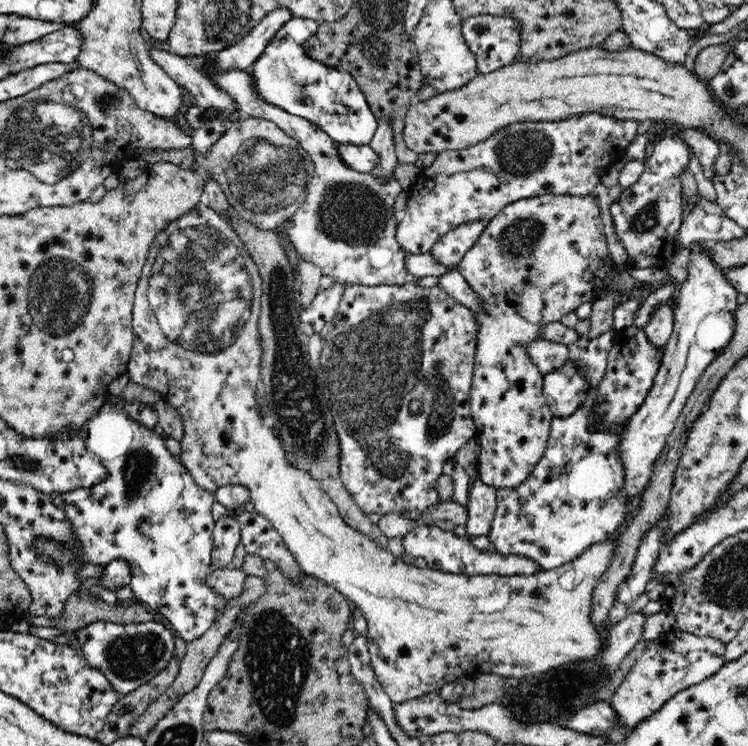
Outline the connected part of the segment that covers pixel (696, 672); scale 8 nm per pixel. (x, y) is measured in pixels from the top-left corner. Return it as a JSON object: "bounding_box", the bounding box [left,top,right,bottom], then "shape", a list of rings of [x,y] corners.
{"bounding_box":[608,630,725,729],"shape":[[[676,630],[651,641],[608,701],[616,711],[620,725],[632,729],[660,710],[678,692],[716,674],[725,663],[724,651],[725,644],[719,640]]]}

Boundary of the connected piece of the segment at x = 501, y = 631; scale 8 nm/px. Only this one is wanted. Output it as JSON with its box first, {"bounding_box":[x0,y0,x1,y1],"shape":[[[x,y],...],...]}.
{"bounding_box":[126,201,616,704],"shape":[[[201,201],[201,204],[195,210],[169,222],[164,231],[158,233],[151,243],[147,260],[141,272],[142,276],[140,276],[135,292],[132,312],[134,342],[132,344],[132,354],[126,366],[126,375],[130,381],[157,390],[161,394],[162,399],[174,405],[176,411],[182,416],[184,438],[179,441],[182,447],[182,454],[178,458],[180,463],[184,465],[184,468],[188,470],[188,474],[192,475],[192,481],[203,490],[208,490],[214,494],[220,488],[228,487],[229,485],[240,485],[248,488],[250,500],[254,503],[256,513],[258,516],[265,516],[271,521],[272,526],[280,533],[284,545],[294,556],[302,572],[324,581],[328,586],[334,587],[340,594],[354,602],[356,608],[364,615],[367,622],[365,636],[374,674],[378,682],[383,686],[384,691],[388,694],[388,697],[396,704],[410,701],[435,691],[439,692],[441,686],[455,680],[475,679],[479,674],[497,674],[518,680],[526,679],[528,676],[537,676],[542,672],[546,672],[546,670],[550,670],[550,668],[558,668],[558,666],[568,664],[568,662],[588,662],[588,660],[600,659],[600,651],[604,650],[602,646],[604,646],[606,636],[603,634],[603,630],[598,630],[594,627],[594,623],[592,623],[590,618],[592,594],[599,578],[607,571],[611,559],[614,558],[614,550],[616,550],[614,538],[590,546],[579,558],[572,560],[572,562],[567,562],[552,570],[543,569],[533,575],[500,576],[499,574],[483,574],[470,576],[447,573],[431,569],[430,567],[419,568],[415,565],[406,564],[400,557],[396,557],[383,547],[380,547],[367,534],[356,531],[351,526],[348,526],[340,516],[335,503],[322,491],[320,483],[316,479],[312,479],[312,475],[306,473],[306,471],[299,470],[294,464],[287,462],[287,452],[284,451],[283,444],[276,437],[276,432],[270,426],[269,420],[264,420],[264,416],[260,413],[259,404],[257,404],[255,399],[255,392],[262,385],[260,361],[263,350],[260,344],[258,326],[261,309],[261,276],[258,267],[247,251],[245,244],[237,235],[237,232],[228,221],[218,216],[215,212],[204,204],[204,201]]]}

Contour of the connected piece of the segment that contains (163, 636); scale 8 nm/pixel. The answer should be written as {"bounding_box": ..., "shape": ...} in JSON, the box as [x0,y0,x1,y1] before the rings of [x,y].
{"bounding_box":[72,621,174,695],"shape":[[[94,621],[73,632],[72,640],[88,666],[99,670],[118,695],[126,695],[148,684],[174,656],[174,635],[156,621],[130,624]]]}

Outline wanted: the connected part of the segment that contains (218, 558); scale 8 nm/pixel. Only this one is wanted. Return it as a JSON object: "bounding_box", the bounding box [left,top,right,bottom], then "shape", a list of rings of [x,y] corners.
{"bounding_box":[212,513,241,569],"shape":[[[236,513],[223,516],[213,528],[212,567],[223,569],[231,567],[235,549],[241,543],[241,530]]]}

